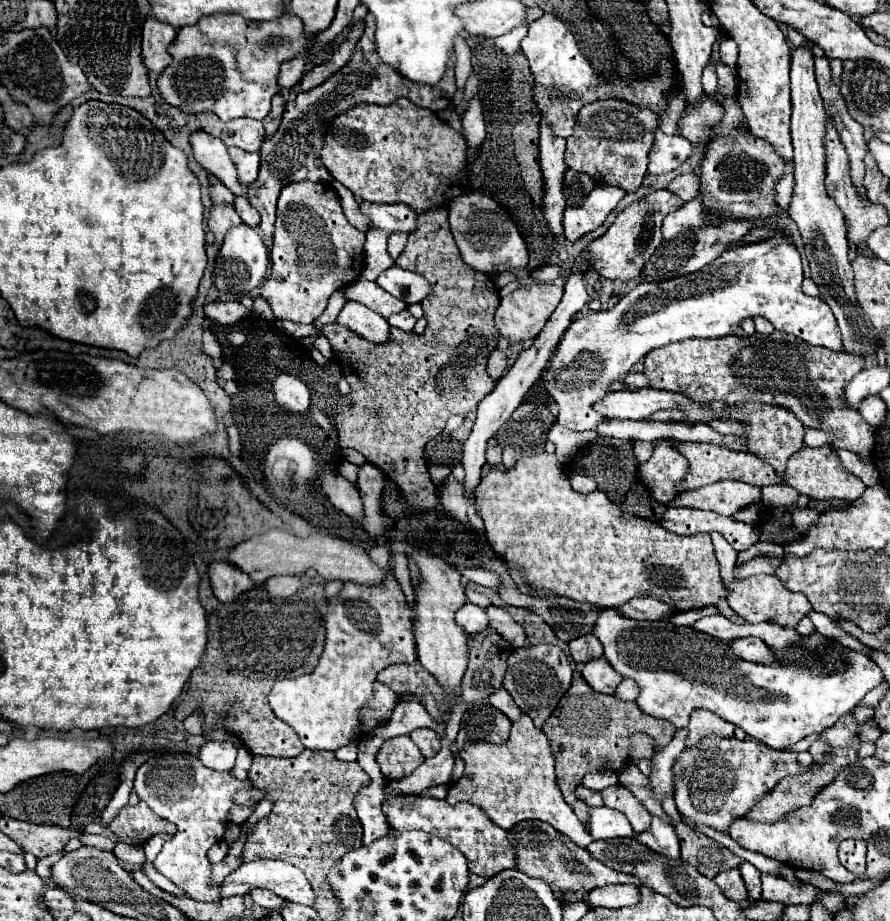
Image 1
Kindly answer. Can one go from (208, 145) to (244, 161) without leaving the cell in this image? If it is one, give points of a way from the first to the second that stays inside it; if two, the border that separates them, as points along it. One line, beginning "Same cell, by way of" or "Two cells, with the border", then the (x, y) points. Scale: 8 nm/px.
Two cells, with the border (227, 147), (228, 154), (230, 155), (230, 160), (234, 163), (236, 169), (238, 180), (240, 181), (240, 184), (242, 184), (242, 186), (247, 187)

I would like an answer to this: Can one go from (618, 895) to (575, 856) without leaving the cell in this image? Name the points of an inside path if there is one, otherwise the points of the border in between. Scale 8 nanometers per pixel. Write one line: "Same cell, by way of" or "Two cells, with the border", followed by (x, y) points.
Two cells, with the border (584, 901), (586, 894), (589, 894), (590, 890), (593, 890), (594, 888), (599, 888), (602, 886), (612, 884), (629, 884), (638, 887)

